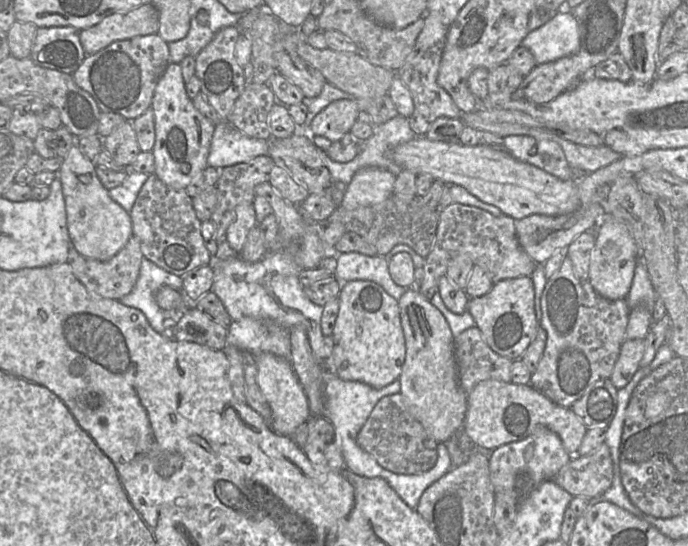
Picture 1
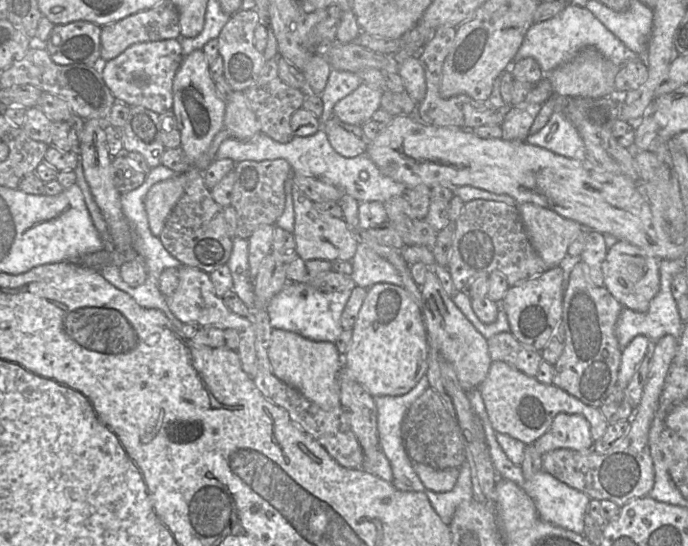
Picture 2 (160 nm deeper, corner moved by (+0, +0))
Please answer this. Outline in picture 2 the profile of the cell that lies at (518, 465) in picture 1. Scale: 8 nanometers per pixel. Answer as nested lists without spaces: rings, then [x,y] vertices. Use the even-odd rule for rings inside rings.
[[[560,413],[551,427],[533,442],[533,446],[541,455],[545,455],[560,448],[588,450],[593,443],[590,424],[583,415]]]

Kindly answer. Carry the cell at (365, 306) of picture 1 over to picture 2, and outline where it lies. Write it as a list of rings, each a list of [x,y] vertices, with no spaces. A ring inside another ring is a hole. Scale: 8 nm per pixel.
[[[377,283],[367,289],[352,339],[342,354],[343,367],[372,396],[402,396],[426,375],[430,348],[420,309],[403,286]]]

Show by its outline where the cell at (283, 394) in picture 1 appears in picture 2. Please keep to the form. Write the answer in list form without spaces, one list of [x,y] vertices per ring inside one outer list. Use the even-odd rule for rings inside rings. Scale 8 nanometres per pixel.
[[[274,329],[268,356],[274,375],[281,381],[321,408],[329,410],[340,407],[338,373],[343,368],[343,362],[335,342],[313,341],[294,332]]]

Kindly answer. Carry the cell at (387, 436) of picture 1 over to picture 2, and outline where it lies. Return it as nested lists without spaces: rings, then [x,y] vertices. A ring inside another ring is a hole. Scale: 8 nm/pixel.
[[[430,350],[427,379],[429,388],[408,408],[402,421],[402,438],[411,462],[435,469],[460,468],[466,462],[466,438],[453,409],[453,402],[441,382],[439,353]]]

